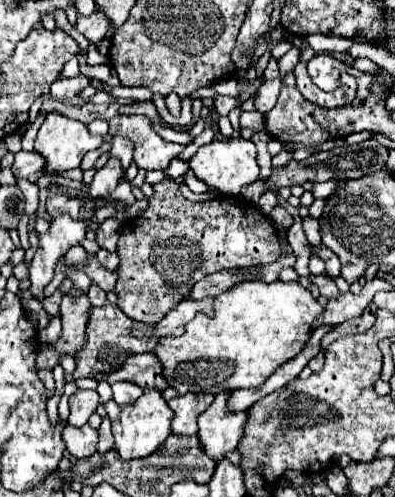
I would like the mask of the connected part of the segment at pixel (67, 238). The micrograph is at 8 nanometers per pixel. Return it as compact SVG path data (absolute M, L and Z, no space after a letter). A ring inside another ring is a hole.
M60 215L50 221L46 233L40 235L36 255L30 263L30 291L34 297L42 295L42 289L54 277L56 261L74 245L78 245L86 235L86 221L72 219L70 215Z

